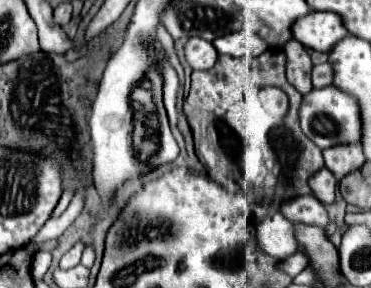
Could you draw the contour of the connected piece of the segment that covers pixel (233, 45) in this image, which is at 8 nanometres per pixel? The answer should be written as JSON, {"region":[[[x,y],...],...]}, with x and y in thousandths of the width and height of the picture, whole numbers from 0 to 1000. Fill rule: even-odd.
{"region":[[[623,115],[606,128],[585,128],[585,142],[574,142],[574,156],[590,184],[623,191],[623,198],[698,198],[725,163],[687,115],[677,115],[677,122]]]}

